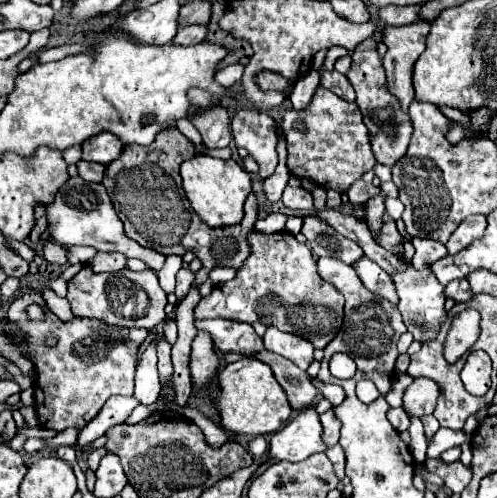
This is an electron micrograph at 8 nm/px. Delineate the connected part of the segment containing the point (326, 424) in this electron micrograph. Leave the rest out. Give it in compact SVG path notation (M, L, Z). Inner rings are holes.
M332 409L326 411L324 415L320 415L320 423L324 427L322 431L322 441L326 447L334 447L338 443L338 435L340 435L340 421L334 417Z

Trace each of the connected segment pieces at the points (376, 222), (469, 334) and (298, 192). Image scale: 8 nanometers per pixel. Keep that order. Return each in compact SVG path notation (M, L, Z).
M376 195L372 199L368 199L368 203L364 205L366 207L366 223L370 227L370 233L374 237L374 241L378 241L380 237L380 227L384 225L384 197L382 195Z
M466 309L458 317L454 317L444 349L444 356L449 363L455 363L462 353L466 353L476 343L480 333L478 321L480 321L480 313L474 309Z
M286 187L284 195L282 195L282 203L290 209L298 209L298 211L312 211L312 193L302 189L302 187Z

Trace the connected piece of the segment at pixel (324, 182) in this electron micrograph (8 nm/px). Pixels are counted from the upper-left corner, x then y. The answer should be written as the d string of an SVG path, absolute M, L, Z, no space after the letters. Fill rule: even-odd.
M318 87L312 103L304 111L288 111L282 117L282 129L288 141L286 163L290 173L302 179L312 179L324 189L346 193L356 179L360 179L366 171L376 165L374 153L370 149L368 127L362 121L360 109L356 107L356 103L340 99L324 87ZM296 123L302 123L306 129L296 131Z

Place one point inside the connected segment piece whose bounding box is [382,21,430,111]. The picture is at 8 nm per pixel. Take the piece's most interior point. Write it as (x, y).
(405, 44)

